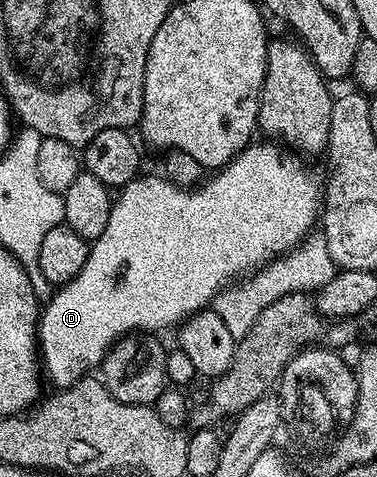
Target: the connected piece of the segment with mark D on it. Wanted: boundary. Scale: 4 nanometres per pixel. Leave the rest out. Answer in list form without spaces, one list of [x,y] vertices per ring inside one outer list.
[[[258,143],[248,145],[239,156],[234,157],[229,164],[218,170],[212,176],[215,177],[212,181],[204,180],[198,187],[175,185],[159,175],[157,177],[140,175],[134,181],[130,181],[129,184],[123,186],[121,192],[114,198],[109,223],[105,223],[105,231],[101,231],[99,238],[90,246],[85,267],[81,267],[79,274],[70,283],[56,288],[54,290],[55,298],[48,305],[46,302],[42,306],[37,344],[46,380],[48,377],[60,390],[68,389],[70,385],[76,385],[78,381],[84,380],[90,374],[87,373],[90,369],[98,370],[102,366],[107,354],[111,352],[116,342],[126,338],[123,337],[126,333],[131,333],[134,329],[140,329],[143,333],[159,333],[162,329],[171,328],[171,330],[174,330],[182,325],[187,318],[192,317],[193,314],[206,310],[214,302],[215,297],[228,287],[229,283],[243,277],[241,276],[242,273],[245,273],[244,275],[250,274],[252,271],[267,265],[268,262],[290,254],[300,244],[301,241],[299,240],[310,231],[311,224],[314,221],[316,224],[317,214],[321,209],[320,186],[318,189],[315,186],[314,179],[303,170],[303,165],[298,161],[298,159],[300,160],[298,156],[295,156],[296,158],[283,157],[282,151],[284,152],[284,150],[278,144],[263,144],[267,145],[258,145]]]

